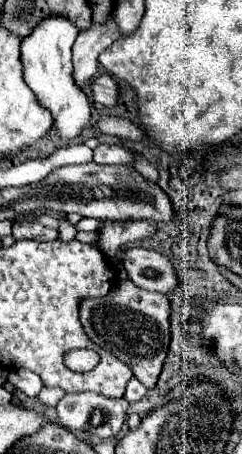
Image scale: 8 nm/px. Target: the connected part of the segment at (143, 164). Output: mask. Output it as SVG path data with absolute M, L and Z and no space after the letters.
M138 154L138 158L136 158L136 170L138 170L144 178L148 178L148 180L152 180L152 182L158 182L158 170L156 170L142 154Z

